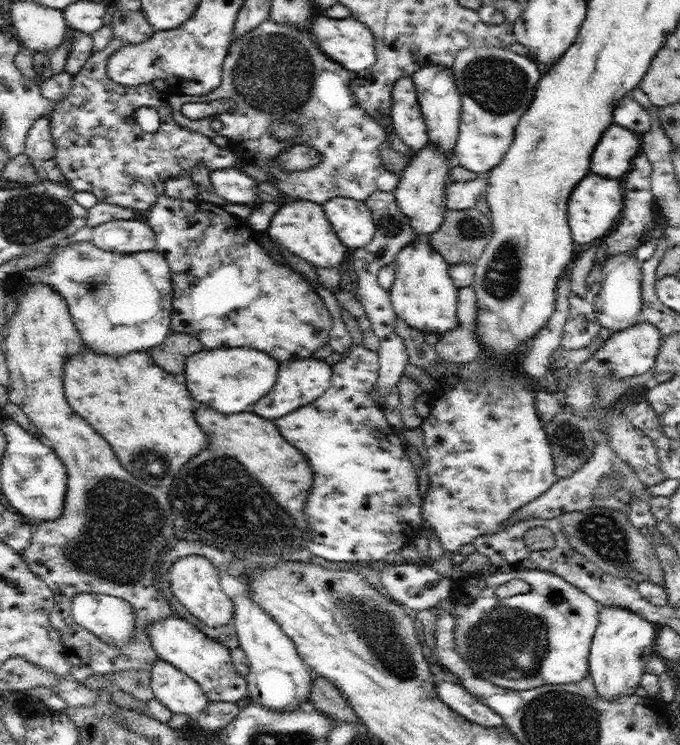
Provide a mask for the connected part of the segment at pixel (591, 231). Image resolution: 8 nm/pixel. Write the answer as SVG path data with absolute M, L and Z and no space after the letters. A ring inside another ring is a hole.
M588 174L582 182L578 182L572 190L567 209L568 223L575 242L588 244L588 242L594 242L598 238L603 239L610 232L614 232L623 212L624 196L622 178Z

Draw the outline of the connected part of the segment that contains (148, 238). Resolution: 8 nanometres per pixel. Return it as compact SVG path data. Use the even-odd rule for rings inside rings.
M114 220L92 227L89 241L110 252L133 253L155 250L156 237L148 223L133 220Z

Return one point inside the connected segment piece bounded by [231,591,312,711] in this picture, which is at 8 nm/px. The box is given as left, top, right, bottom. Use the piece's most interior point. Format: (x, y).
(278, 678)

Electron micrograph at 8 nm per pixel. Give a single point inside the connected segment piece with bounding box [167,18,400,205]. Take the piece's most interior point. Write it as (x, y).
(274, 72)

